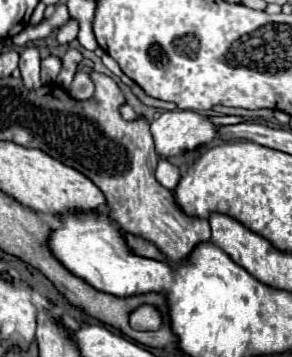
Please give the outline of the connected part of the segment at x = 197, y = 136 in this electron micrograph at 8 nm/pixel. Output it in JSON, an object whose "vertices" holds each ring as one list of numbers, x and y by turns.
{"vertices":[[163,111,157,119,151,121,155,151,163,159,211,143,215,133,215,125,205,115,195,111]]}

